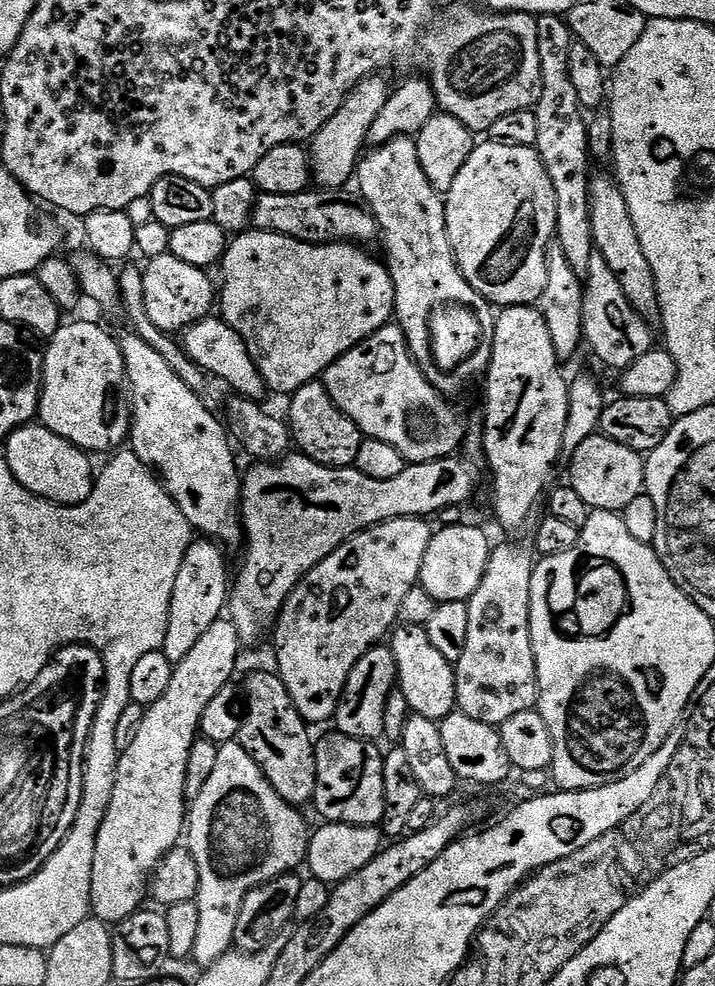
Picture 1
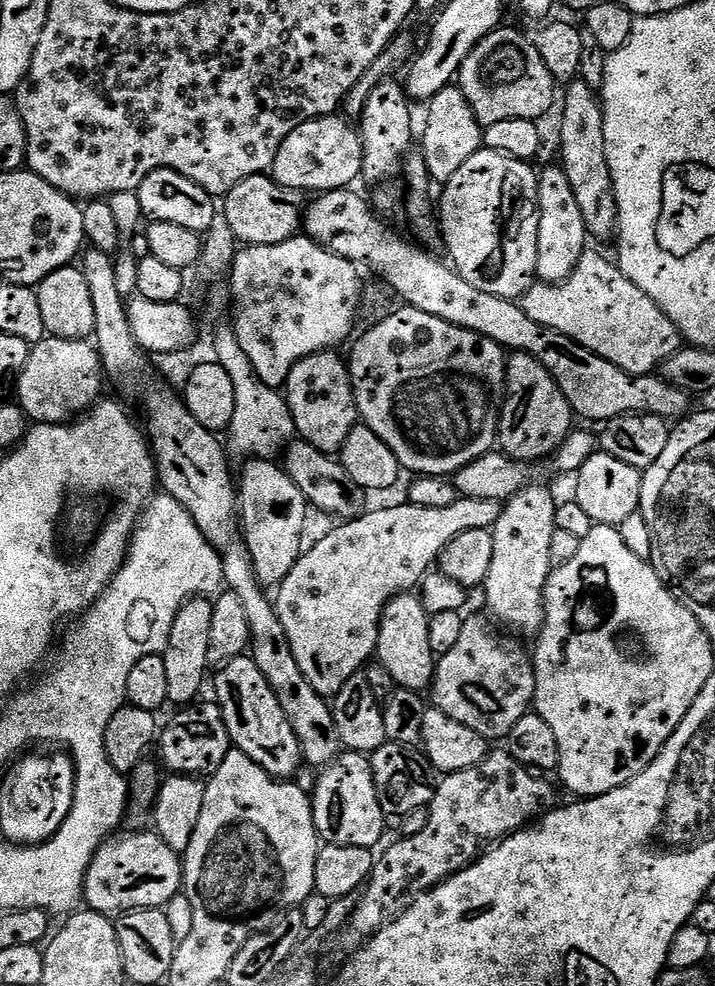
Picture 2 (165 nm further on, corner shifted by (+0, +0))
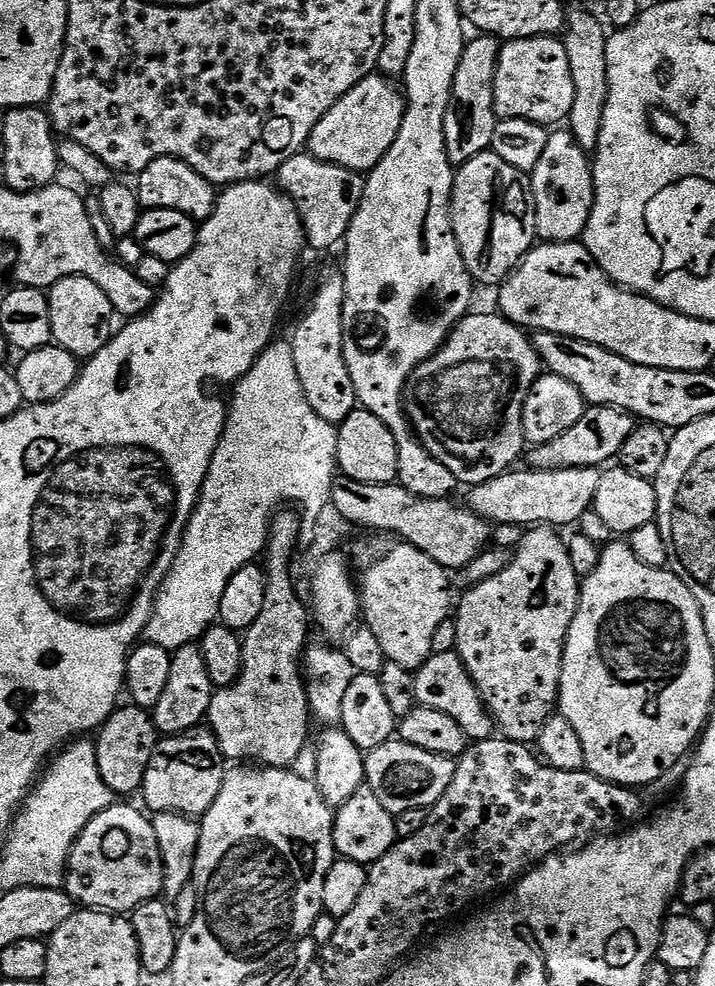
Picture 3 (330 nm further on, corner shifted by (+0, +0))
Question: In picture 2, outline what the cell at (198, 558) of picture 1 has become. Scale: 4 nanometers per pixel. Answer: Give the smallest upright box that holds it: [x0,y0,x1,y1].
[163,598,214,706]

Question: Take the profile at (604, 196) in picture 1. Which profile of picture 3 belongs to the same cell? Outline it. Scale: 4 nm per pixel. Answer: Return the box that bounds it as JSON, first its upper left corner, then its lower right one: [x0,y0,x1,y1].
[563,11,609,150]

